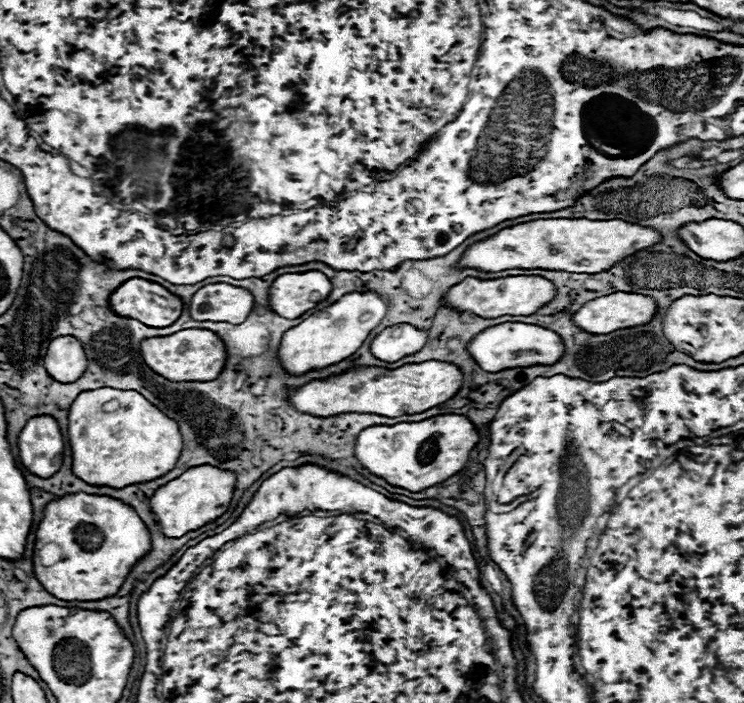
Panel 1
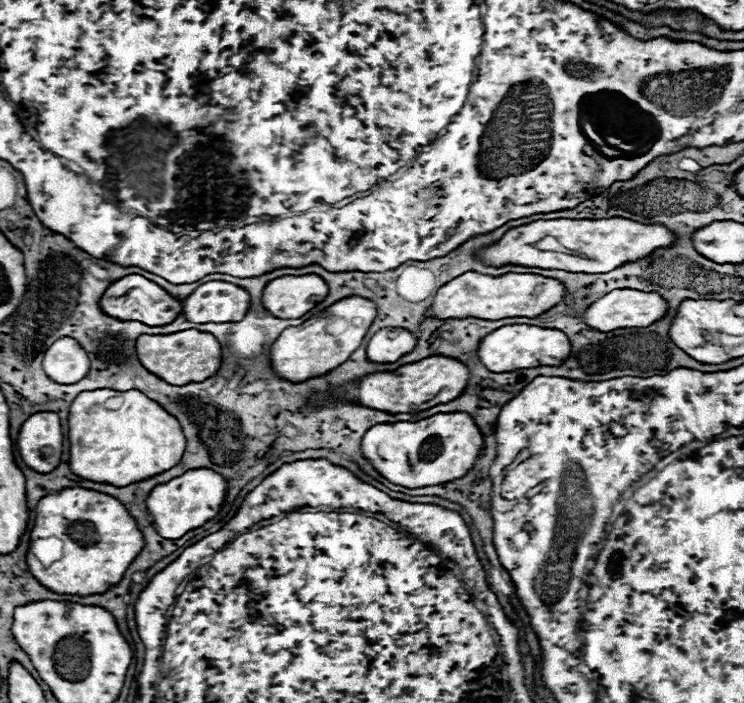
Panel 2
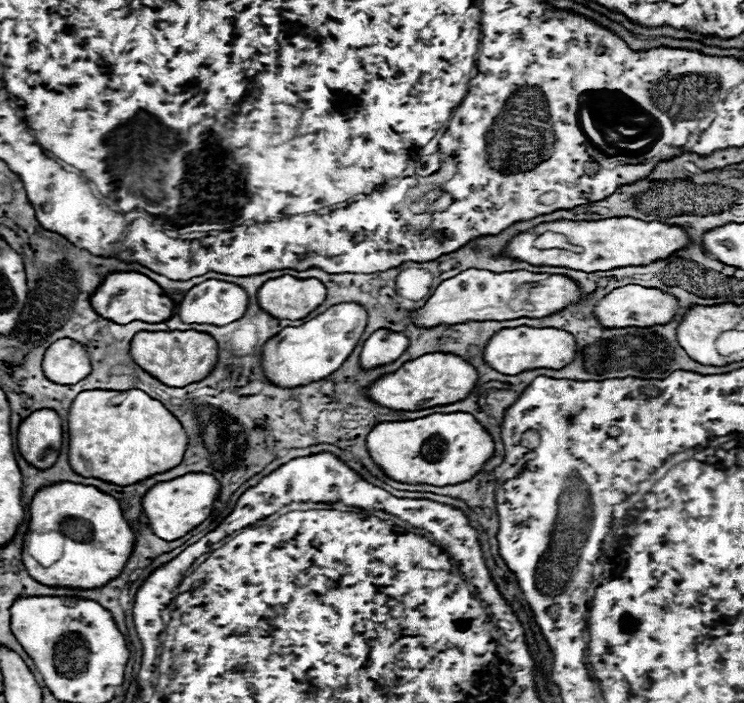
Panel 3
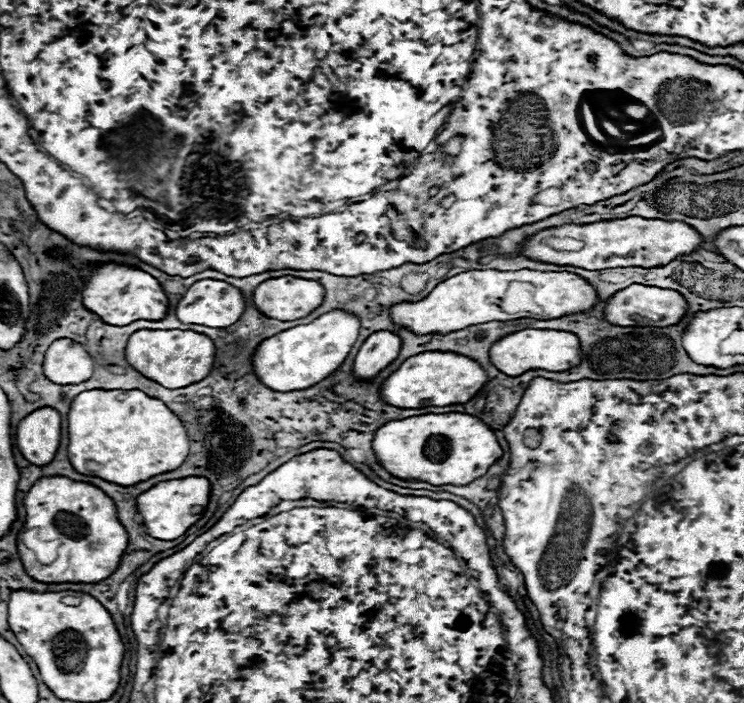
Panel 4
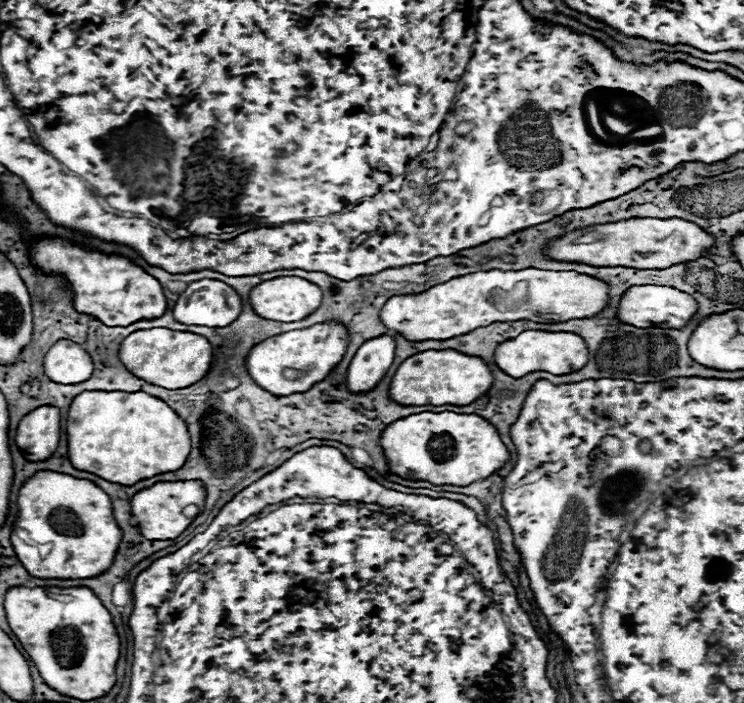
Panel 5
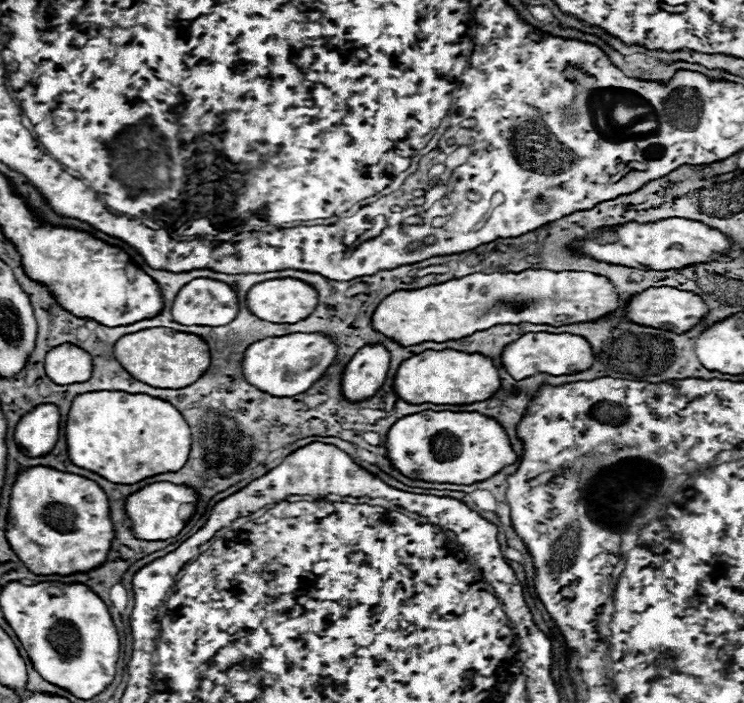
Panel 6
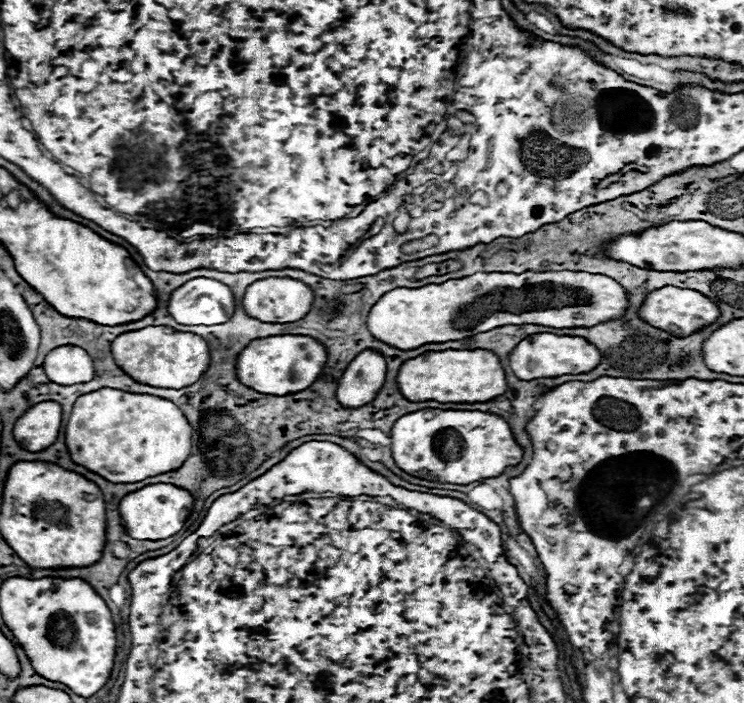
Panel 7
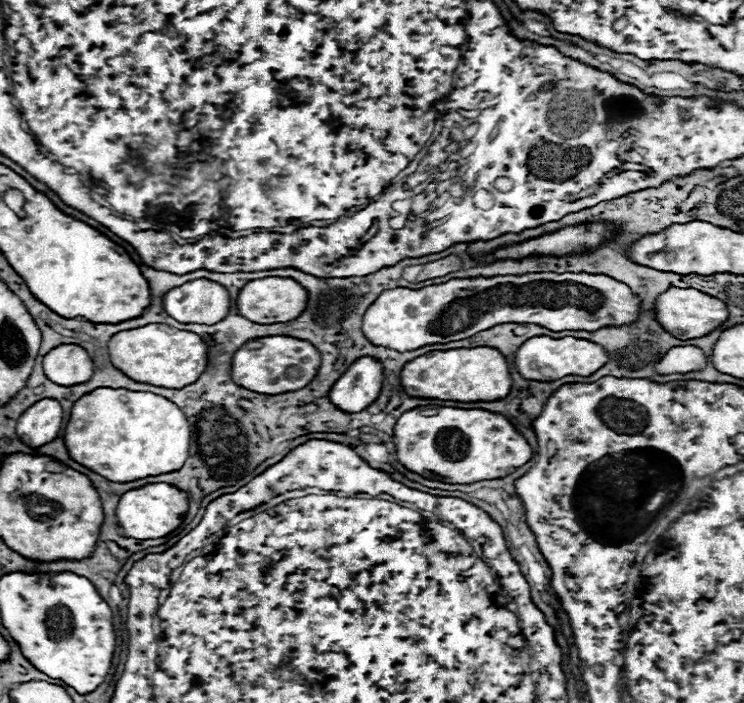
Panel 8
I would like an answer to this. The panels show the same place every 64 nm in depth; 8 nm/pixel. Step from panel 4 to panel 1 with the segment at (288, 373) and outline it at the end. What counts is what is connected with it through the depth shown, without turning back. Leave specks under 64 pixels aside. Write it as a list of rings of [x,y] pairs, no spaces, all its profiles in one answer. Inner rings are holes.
[[[348,292],[332,306],[312,314],[302,324],[290,328],[280,342],[278,356],[282,360],[282,366],[290,372],[300,376],[302,372],[324,368],[330,364],[336,364],[340,360],[346,360],[352,356],[362,342],[368,338],[368,334],[380,324],[380,320],[386,316],[386,302],[376,292]]]

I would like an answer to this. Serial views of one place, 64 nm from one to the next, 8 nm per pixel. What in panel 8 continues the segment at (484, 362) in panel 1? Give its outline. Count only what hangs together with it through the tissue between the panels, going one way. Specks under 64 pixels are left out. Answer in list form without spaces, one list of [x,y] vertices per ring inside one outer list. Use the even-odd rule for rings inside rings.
[[[532,336],[528,338],[514,354],[514,366],[518,374],[526,380],[540,380],[550,382],[558,380],[562,376],[590,376],[598,368],[602,368],[608,362],[608,352],[588,340],[582,338],[550,338],[550,336]]]

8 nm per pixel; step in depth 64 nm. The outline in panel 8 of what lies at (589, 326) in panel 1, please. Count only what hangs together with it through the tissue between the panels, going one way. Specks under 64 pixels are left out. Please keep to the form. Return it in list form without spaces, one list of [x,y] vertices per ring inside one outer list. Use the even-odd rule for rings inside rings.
[[[668,288],[666,292],[662,292],[656,298],[654,316],[656,316],[656,322],[664,330],[668,330],[672,336],[678,336],[680,340],[688,340],[688,338],[694,338],[694,336],[710,334],[714,328],[718,328],[728,318],[728,310],[726,310],[726,304],[722,304],[722,300],[718,300],[714,296],[708,296],[700,290]]]

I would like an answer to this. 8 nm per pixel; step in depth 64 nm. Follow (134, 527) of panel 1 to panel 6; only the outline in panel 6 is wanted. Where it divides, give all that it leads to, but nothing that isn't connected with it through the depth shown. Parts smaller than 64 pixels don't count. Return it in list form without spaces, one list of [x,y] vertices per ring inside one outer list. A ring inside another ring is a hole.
[[[36,466],[20,472],[12,486],[6,538],[16,556],[34,574],[76,574],[102,566],[114,540],[108,496],[82,476]]]

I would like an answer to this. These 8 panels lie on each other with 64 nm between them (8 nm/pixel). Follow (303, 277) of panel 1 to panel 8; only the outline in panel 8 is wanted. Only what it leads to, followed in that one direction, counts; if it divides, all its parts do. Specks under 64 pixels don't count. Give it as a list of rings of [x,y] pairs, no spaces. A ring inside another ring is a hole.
[[[260,278],[248,282],[236,300],[240,316],[246,316],[248,320],[254,320],[256,324],[276,324],[276,322],[288,322],[298,318],[308,304],[308,292],[302,284],[298,284],[292,278]]]

